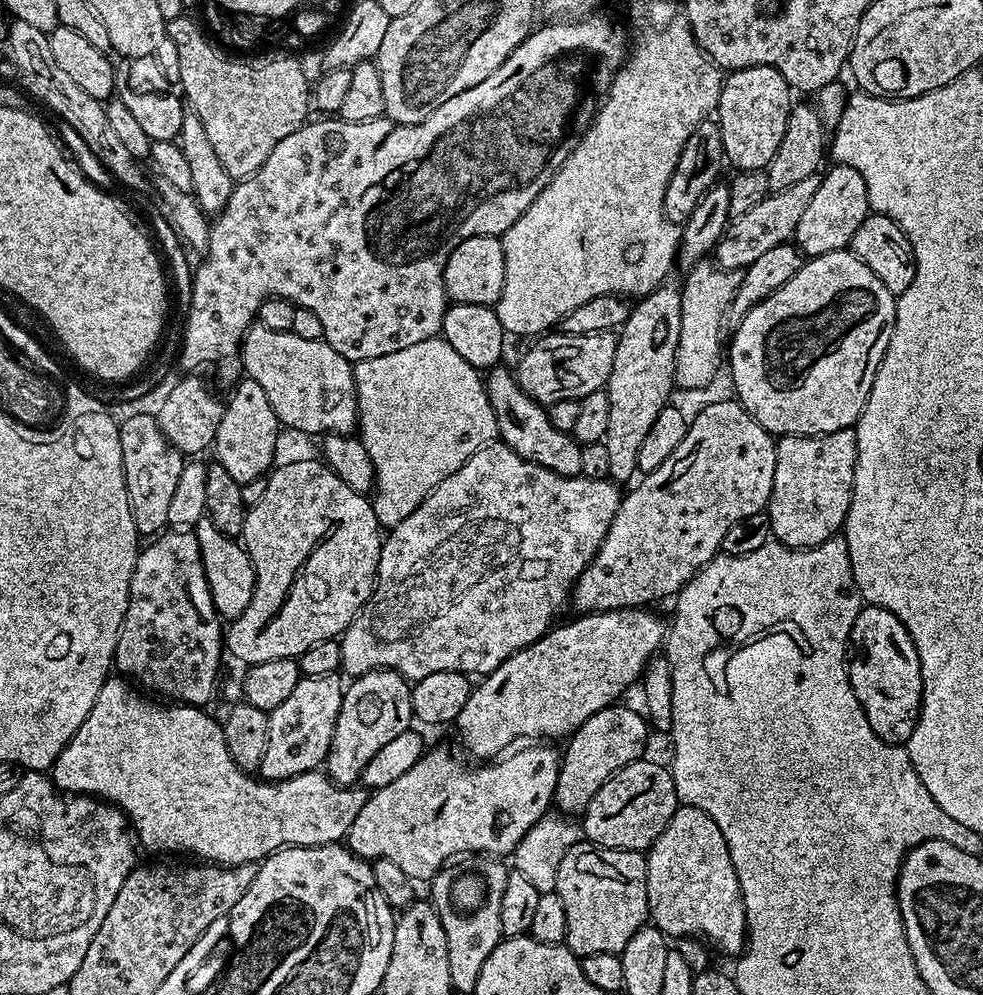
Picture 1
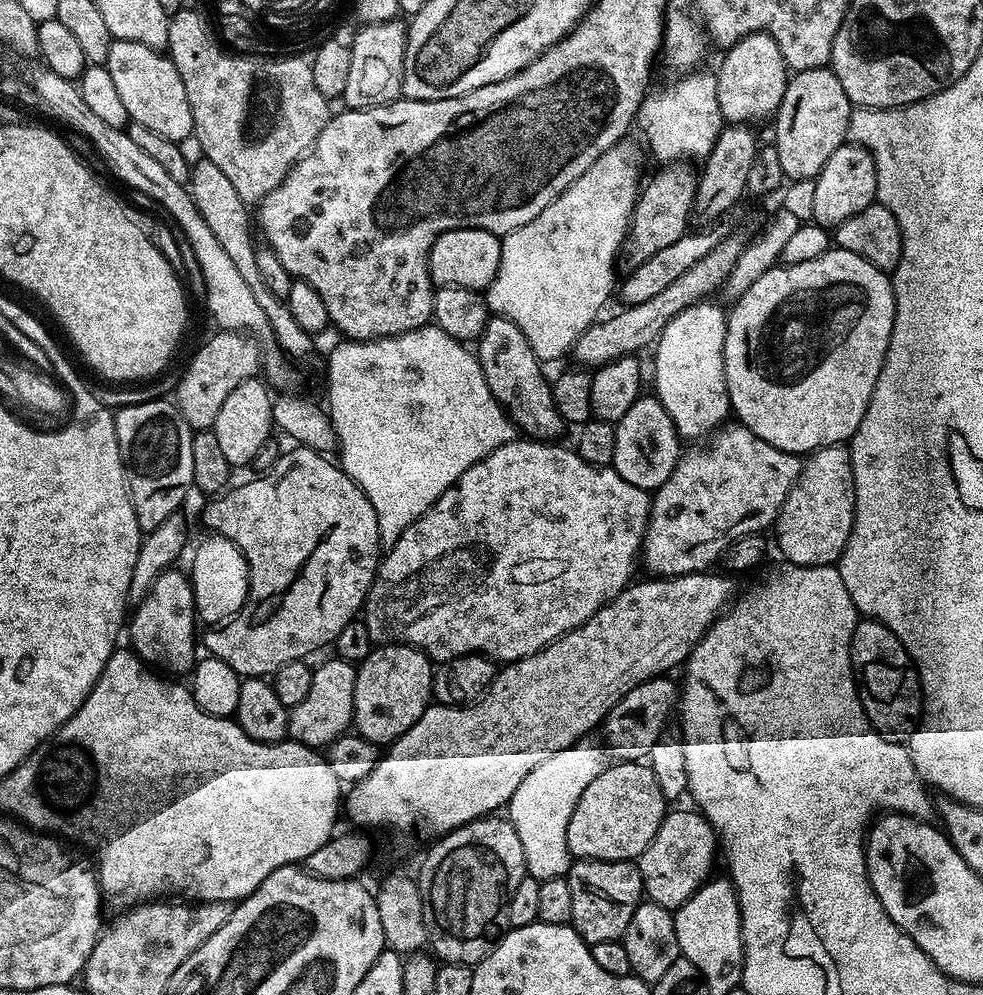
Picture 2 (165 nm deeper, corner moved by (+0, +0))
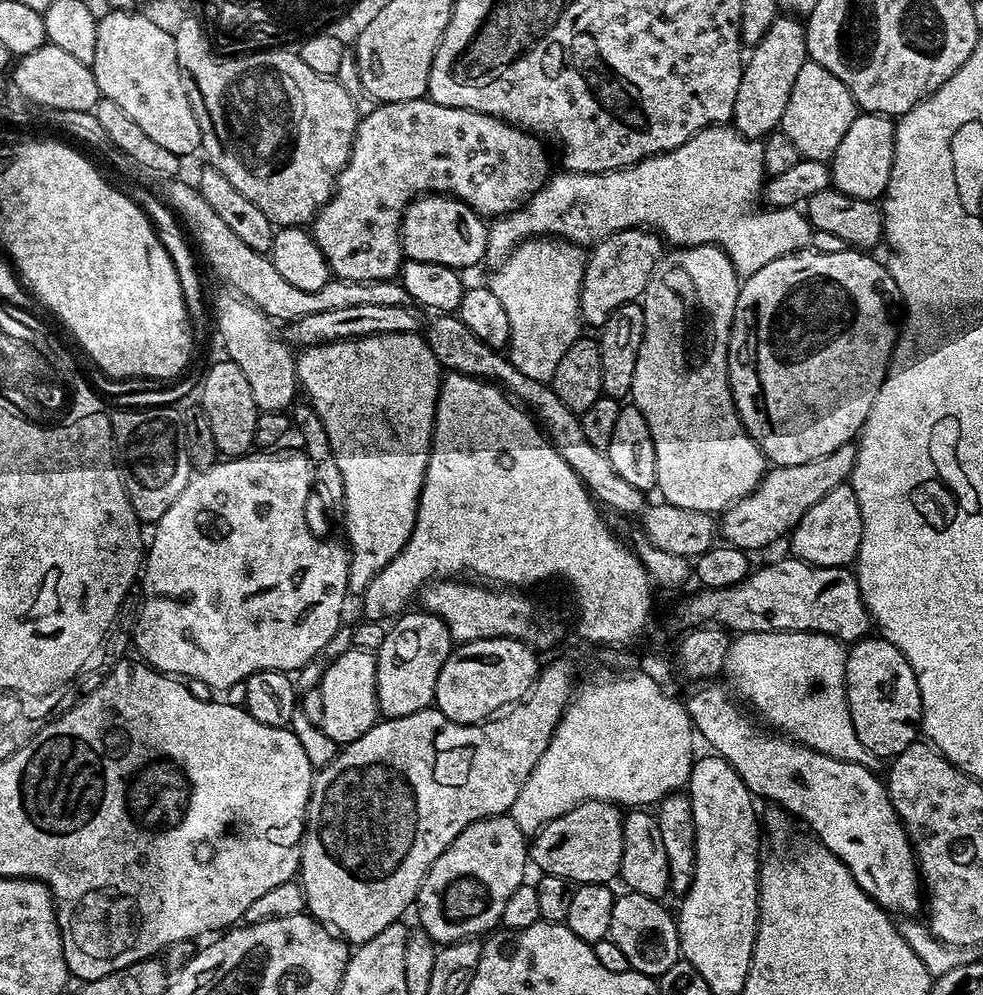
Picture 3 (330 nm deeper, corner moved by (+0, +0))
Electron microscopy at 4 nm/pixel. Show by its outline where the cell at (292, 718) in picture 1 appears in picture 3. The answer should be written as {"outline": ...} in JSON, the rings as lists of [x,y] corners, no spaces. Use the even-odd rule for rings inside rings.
{"outline":[[[353,646],[341,656],[331,657],[318,687],[322,694],[322,719],[319,725],[336,745],[352,744],[377,723],[376,658],[371,651]]]}

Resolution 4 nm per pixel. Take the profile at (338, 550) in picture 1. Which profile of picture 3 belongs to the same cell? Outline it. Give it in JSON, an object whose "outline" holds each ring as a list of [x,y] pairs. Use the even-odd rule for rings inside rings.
{"outline":[[[296,450],[296,452],[284,452],[281,456],[264,456],[268,454],[256,454],[260,456],[252,456],[253,454],[245,454],[239,458],[224,458],[212,465],[211,468],[206,468],[197,471],[192,479],[188,481],[186,490],[182,490],[182,494],[178,494],[178,498],[174,498],[174,506],[170,506],[170,510],[166,510],[166,514],[162,514],[162,518],[156,521],[152,540],[150,536],[150,543],[146,548],[146,555],[142,561],[142,584],[144,580],[144,594],[140,601],[140,616],[137,618],[136,629],[134,631],[134,648],[135,651],[140,651],[139,659],[147,664],[150,668],[155,668],[157,672],[171,674],[177,678],[187,678],[189,681],[197,680],[200,684],[205,684],[208,688],[232,688],[236,683],[238,685],[248,679],[256,672],[260,671],[280,671],[287,674],[295,673],[297,670],[304,667],[304,665],[317,659],[323,653],[324,647],[330,642],[330,638],[334,638],[334,634],[342,627],[342,620],[340,620],[340,611],[344,608],[344,595],[350,591],[348,583],[348,562],[350,559],[349,553],[346,551],[343,543],[335,544],[332,540],[319,540],[314,533],[308,529],[308,504],[310,508],[310,497],[313,495],[312,491],[312,465],[309,464],[307,456],[303,451]]]}

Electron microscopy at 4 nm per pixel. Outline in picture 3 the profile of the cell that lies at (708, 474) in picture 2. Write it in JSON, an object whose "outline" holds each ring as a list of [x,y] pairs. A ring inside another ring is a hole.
{"outline":[[[843,444],[838,446],[828,456],[814,458],[814,462],[802,462],[802,466],[772,466],[765,471],[764,477],[760,479],[759,486],[754,489],[749,496],[743,496],[737,504],[732,504],[725,508],[718,520],[718,532],[721,537],[724,536],[729,545],[734,548],[743,548],[753,550],[752,548],[764,548],[767,544],[772,544],[775,540],[780,540],[789,535],[792,529],[796,527],[797,522],[814,506],[814,502],[822,502],[830,490],[834,490],[842,483],[845,483],[851,477],[856,461],[856,444]]]}

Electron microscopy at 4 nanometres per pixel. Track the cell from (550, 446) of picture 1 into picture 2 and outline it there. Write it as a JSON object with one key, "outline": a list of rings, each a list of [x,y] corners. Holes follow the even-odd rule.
{"outline":[[[489,315],[486,326],[482,330],[480,339],[475,341],[474,355],[480,361],[480,369],[486,378],[486,386],[490,386],[493,398],[507,412],[512,423],[525,437],[541,442],[552,442],[563,434],[566,429],[566,421],[560,417],[560,411],[556,408],[556,403],[552,397],[552,386],[549,377],[544,377],[542,361],[536,357],[534,350],[530,350],[530,342],[526,342],[526,334],[510,322],[510,318],[505,316]]]}

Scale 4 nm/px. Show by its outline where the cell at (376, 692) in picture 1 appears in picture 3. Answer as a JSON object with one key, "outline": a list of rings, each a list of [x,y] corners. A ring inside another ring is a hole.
{"outline":[[[427,610],[412,611],[405,611],[395,621],[397,624],[385,634],[380,649],[375,649],[374,652],[376,706],[388,718],[409,716],[429,707],[435,701],[440,667],[454,647],[450,630],[437,616]]]}

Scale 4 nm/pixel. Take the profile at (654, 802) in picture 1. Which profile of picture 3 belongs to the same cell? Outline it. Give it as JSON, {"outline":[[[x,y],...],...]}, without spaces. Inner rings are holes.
{"outline":[[[586,800],[574,806],[568,813],[554,818],[530,840],[530,860],[537,864],[543,875],[558,874],[558,878],[566,878],[573,885],[606,884],[611,885],[620,875],[622,850],[624,849],[624,816],[615,803],[604,800]]]}

